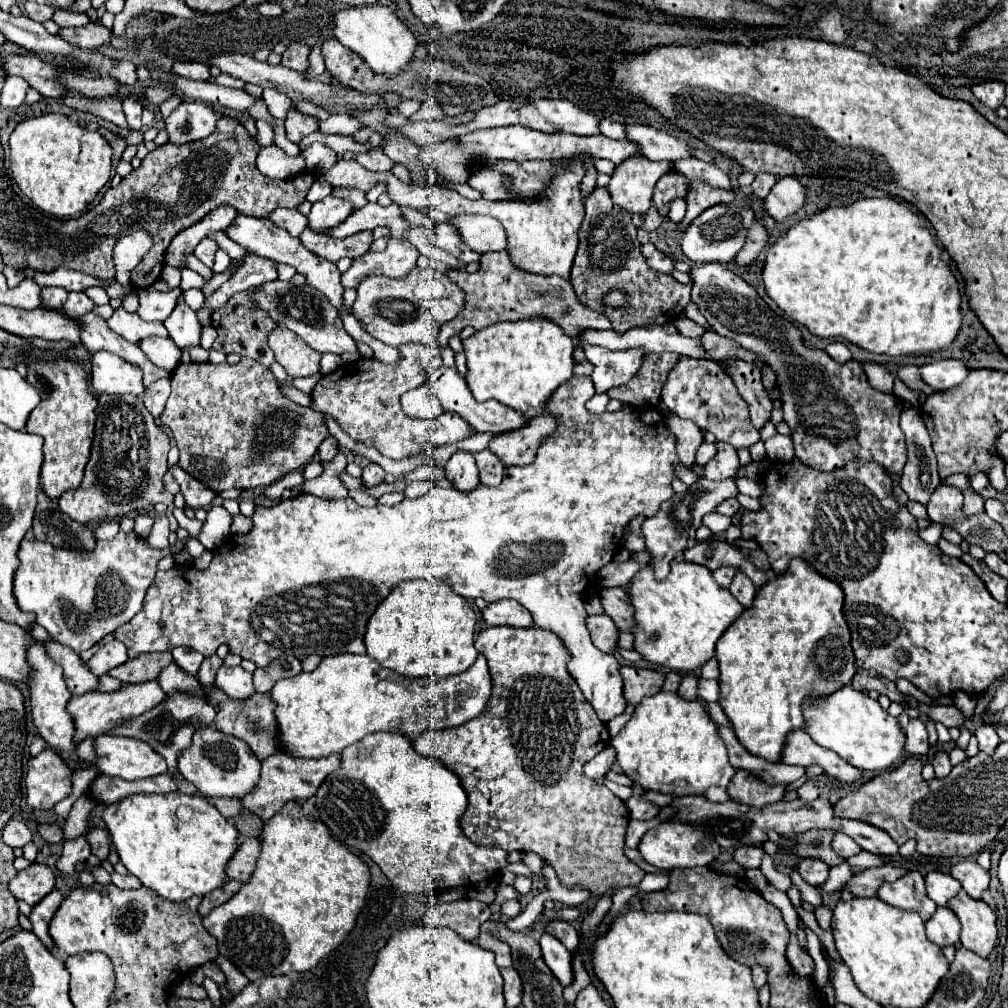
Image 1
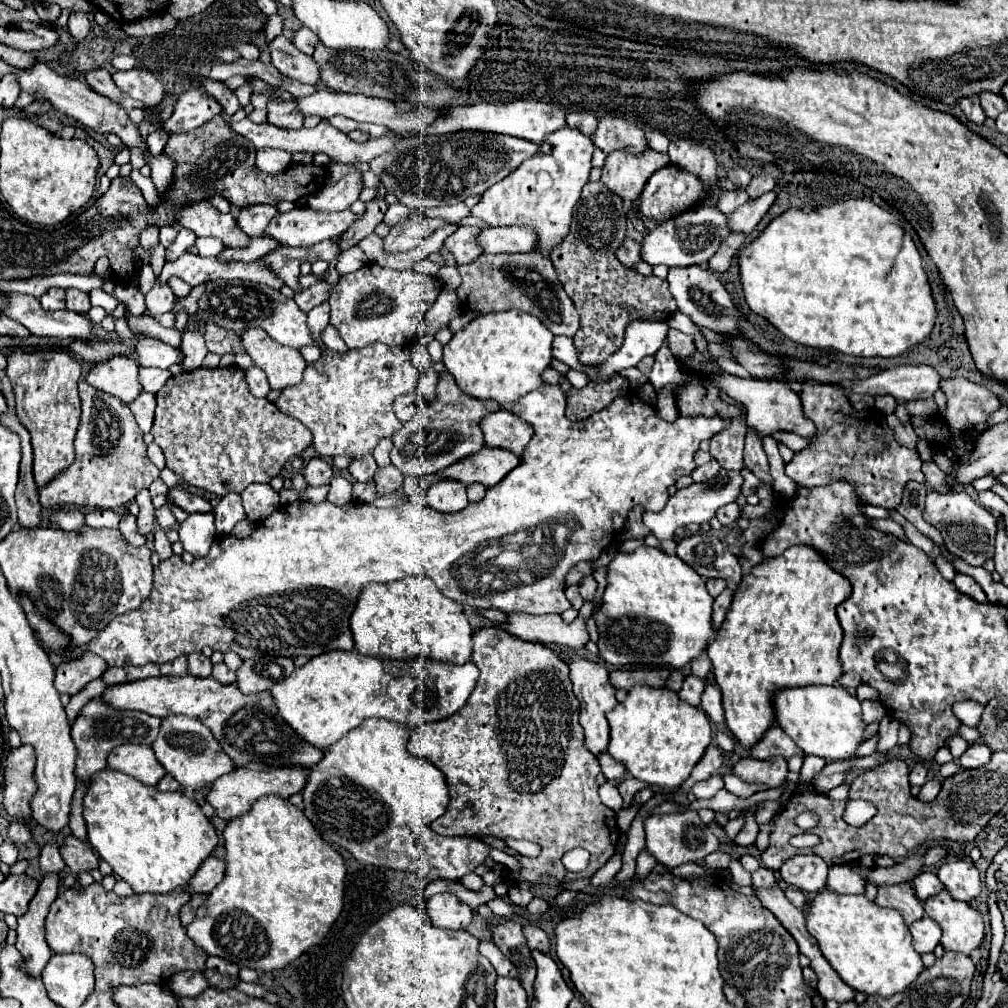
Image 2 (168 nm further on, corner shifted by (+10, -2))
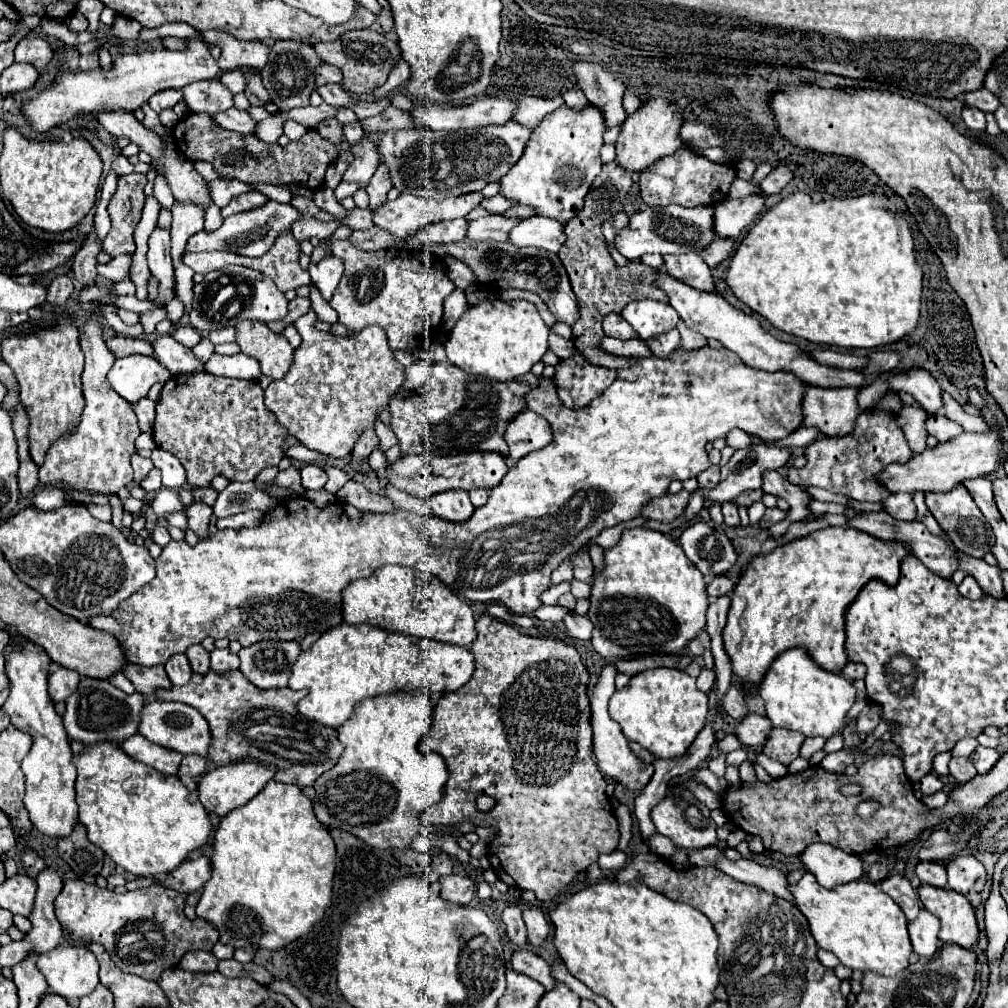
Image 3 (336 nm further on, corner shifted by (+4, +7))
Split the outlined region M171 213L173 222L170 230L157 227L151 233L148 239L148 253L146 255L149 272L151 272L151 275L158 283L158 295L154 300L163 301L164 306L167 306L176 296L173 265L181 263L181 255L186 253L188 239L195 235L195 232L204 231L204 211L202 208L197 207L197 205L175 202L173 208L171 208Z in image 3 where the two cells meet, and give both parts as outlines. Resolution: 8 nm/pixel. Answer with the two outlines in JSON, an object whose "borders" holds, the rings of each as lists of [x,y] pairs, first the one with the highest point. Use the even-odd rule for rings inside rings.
{"borders":[[[[175,202],[170,227],[170,255],[173,265],[181,263],[181,255],[186,253],[188,239],[195,232],[204,231],[204,211],[197,205]]],[[[157,227],[149,236],[146,255],[149,272],[157,280],[158,295],[155,301],[163,301],[167,306],[176,296],[176,282],[170,255],[170,230]]]]}

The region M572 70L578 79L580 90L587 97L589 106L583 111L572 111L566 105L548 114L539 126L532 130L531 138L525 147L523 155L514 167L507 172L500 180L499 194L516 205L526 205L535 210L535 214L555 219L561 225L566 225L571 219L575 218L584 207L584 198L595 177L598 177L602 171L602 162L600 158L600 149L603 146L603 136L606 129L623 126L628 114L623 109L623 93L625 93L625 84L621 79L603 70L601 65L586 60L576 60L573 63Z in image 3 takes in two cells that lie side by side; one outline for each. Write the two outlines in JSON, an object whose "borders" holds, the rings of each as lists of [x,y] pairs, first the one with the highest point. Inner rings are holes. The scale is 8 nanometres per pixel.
{"borders":[[[[576,60],[572,70],[590,105],[599,109],[606,129],[623,126],[628,114],[623,109],[623,93],[626,88],[621,79],[592,61]]],[[[589,104],[583,111],[572,111],[562,105],[532,130],[523,155],[501,178],[498,195],[566,225],[583,209],[589,188],[601,174],[600,149],[605,130],[605,120],[594,105]]]]}

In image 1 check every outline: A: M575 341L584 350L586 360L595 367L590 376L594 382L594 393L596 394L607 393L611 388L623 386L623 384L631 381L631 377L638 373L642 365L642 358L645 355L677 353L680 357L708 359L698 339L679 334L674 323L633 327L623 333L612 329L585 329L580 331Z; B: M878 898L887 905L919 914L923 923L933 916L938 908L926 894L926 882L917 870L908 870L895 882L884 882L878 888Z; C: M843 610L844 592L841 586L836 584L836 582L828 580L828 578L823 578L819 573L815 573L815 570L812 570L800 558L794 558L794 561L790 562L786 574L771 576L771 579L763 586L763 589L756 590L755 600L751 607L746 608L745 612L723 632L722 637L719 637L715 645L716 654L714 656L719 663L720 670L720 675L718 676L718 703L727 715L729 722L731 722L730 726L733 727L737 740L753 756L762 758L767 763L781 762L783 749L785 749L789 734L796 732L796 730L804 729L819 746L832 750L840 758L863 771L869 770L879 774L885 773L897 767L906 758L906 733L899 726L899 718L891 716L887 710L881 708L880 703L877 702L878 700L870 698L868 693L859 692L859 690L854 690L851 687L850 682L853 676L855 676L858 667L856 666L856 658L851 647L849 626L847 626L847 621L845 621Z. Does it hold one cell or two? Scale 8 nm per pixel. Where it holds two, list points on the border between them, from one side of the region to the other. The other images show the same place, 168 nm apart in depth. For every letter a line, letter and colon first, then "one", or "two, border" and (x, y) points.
A: two, border (579, 344), (599, 345), (611, 350), (635, 348), (642, 350), (646, 354)
B: one
C: two, border (849, 683), (827, 697), (809, 698), (802, 705), (802, 713), (805, 719), (804, 728)

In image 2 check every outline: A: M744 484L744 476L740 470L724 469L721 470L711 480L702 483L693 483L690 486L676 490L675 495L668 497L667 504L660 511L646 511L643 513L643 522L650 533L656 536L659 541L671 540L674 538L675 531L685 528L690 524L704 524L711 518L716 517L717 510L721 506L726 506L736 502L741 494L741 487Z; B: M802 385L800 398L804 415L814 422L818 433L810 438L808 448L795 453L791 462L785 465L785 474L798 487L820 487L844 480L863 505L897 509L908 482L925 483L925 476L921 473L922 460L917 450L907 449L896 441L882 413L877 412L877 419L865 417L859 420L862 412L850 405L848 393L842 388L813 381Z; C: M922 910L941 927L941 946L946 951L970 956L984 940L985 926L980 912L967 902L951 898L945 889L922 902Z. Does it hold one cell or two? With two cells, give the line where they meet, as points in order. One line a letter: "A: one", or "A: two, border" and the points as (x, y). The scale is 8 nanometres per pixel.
A: one
B: one
C: one

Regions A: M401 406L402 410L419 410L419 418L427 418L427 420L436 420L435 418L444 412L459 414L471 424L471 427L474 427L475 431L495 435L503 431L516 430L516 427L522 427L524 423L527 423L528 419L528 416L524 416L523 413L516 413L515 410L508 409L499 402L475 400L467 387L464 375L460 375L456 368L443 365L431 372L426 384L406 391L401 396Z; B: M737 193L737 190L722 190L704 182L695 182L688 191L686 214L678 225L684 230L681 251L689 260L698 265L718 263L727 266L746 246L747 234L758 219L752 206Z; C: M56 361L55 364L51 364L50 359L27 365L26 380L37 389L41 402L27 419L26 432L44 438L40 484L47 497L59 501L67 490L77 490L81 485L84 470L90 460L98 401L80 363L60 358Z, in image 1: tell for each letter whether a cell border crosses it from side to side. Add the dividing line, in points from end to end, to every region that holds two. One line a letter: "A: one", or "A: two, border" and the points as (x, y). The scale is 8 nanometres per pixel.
A: two, border (426, 382), (436, 397), (445, 411)
B: two, border (738, 197), (732, 201), (717, 202), (711, 205), (685, 230)
C: one

